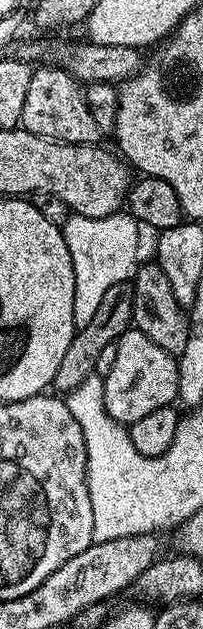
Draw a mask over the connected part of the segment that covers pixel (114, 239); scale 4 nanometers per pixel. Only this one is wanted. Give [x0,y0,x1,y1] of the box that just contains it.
[63,210,142,329]

